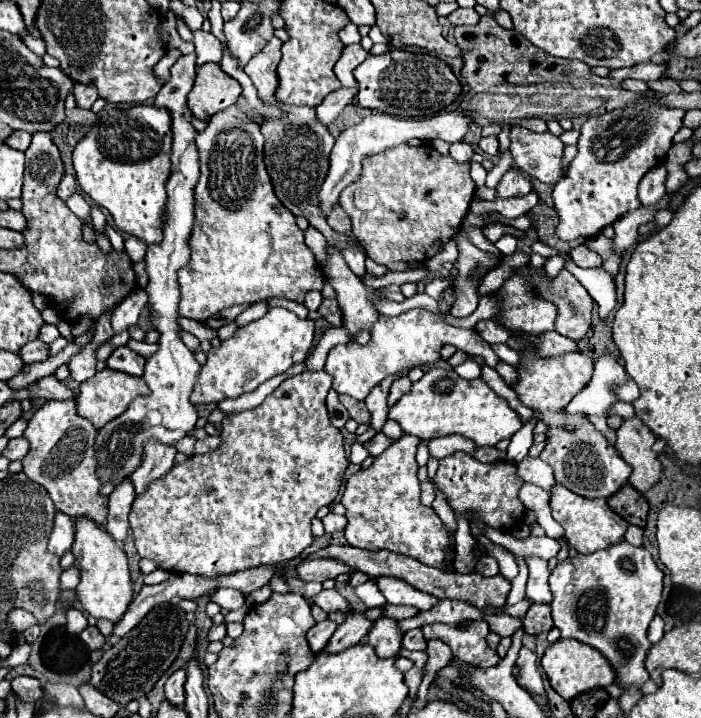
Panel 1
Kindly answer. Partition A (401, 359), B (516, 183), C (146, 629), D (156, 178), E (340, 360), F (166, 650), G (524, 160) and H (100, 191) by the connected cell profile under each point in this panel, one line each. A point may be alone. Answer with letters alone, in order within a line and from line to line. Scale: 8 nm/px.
A E
B
C F
D H
G

